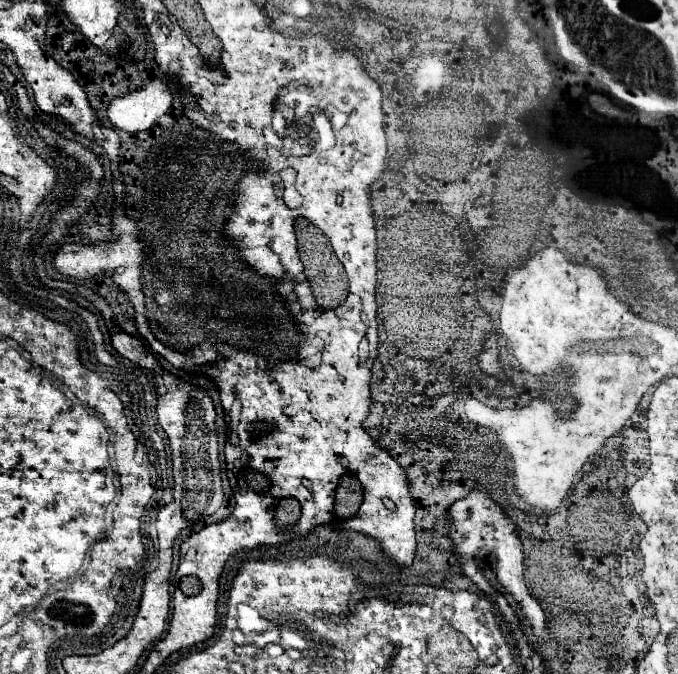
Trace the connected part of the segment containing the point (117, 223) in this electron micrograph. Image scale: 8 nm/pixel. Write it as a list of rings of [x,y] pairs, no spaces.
[[[112,210],[112,238],[106,240],[106,242],[98,242],[98,244],[64,244],[58,248],[58,252],[54,254],[52,258],[52,266],[56,272],[64,276],[70,276],[70,278],[84,282],[90,280],[92,276],[98,276],[98,274],[114,274],[116,268],[122,268],[122,276],[120,276],[120,288],[126,292],[130,304],[134,306],[134,322],[136,322],[136,328],[142,337],[142,339],[148,342],[148,346],[153,350],[152,352],[165,358],[175,368],[190,368],[196,364],[194,360],[194,354],[180,354],[180,352],[174,352],[170,348],[166,348],[163,344],[160,344],[148,326],[148,320],[146,315],[146,303],[145,296],[142,294],[142,242],[138,240],[138,228],[136,224],[126,218],[120,210]]]

